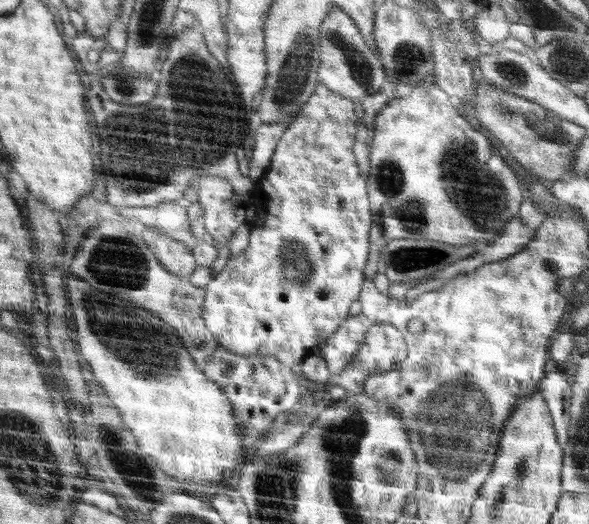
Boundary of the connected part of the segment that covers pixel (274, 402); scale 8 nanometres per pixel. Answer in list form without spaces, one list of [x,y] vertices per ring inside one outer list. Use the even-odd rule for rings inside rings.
[[[219,345],[204,364],[204,373],[208,373],[208,379],[228,389],[228,400],[231,401],[236,422],[240,428],[248,427],[248,437],[242,441],[244,444],[246,441],[256,441],[278,413],[284,411],[288,414],[288,409],[292,409],[293,413],[298,395],[301,395],[299,378],[292,372],[292,367],[285,366],[272,355],[238,355]]]

